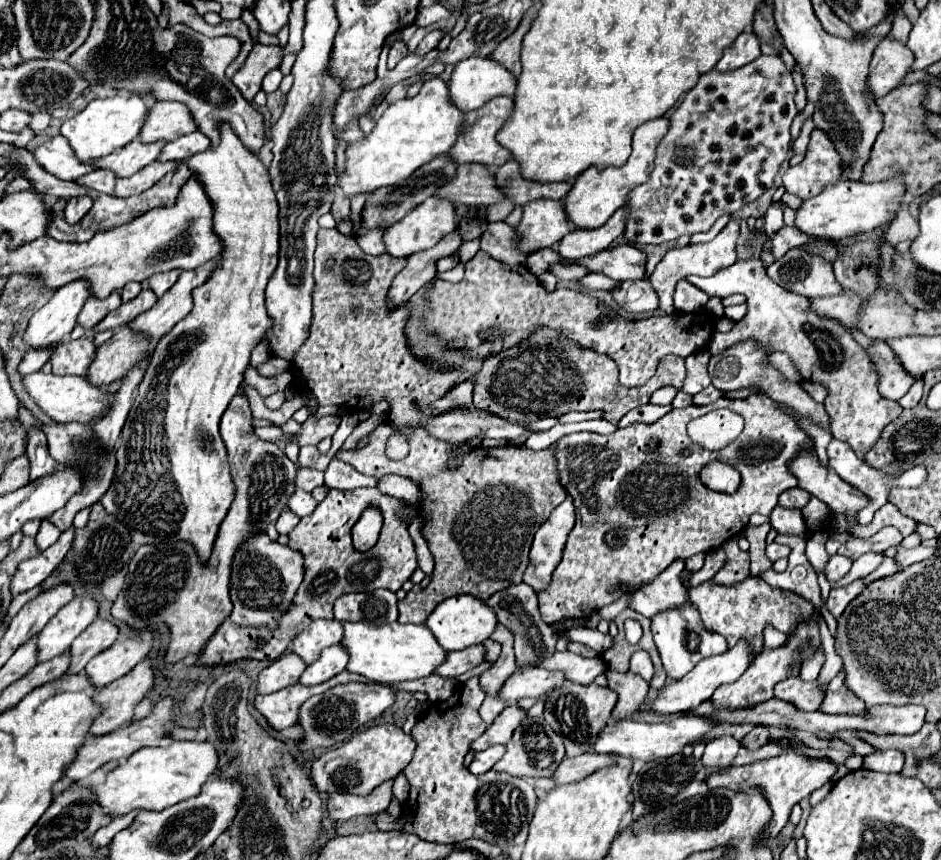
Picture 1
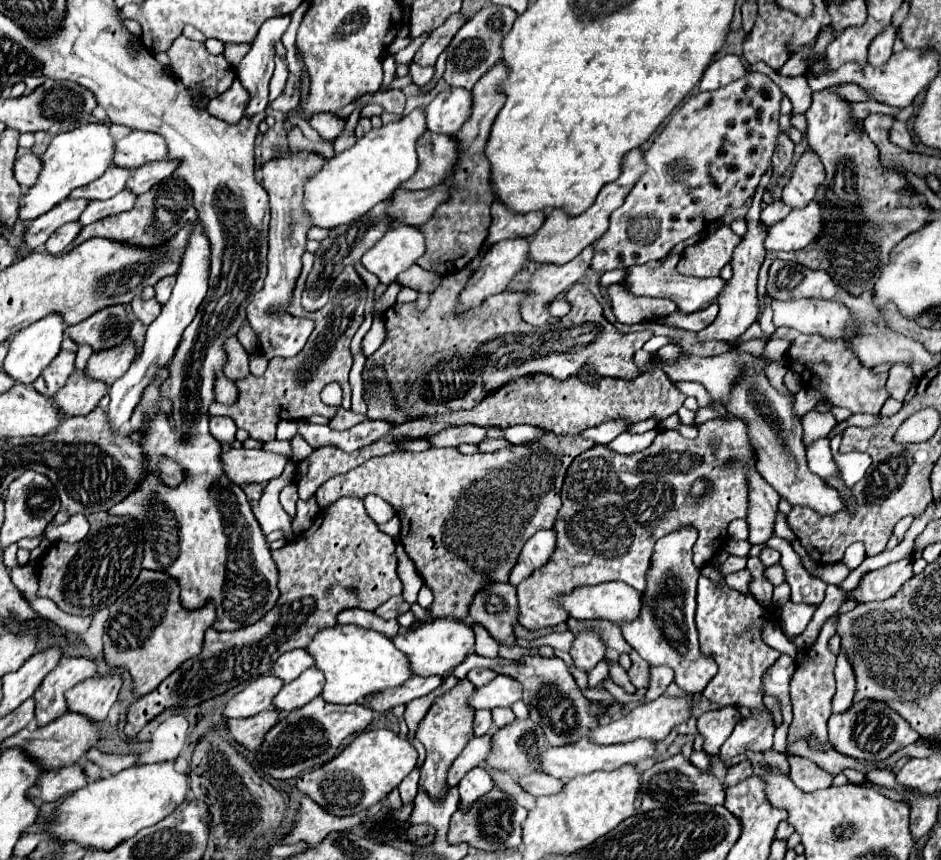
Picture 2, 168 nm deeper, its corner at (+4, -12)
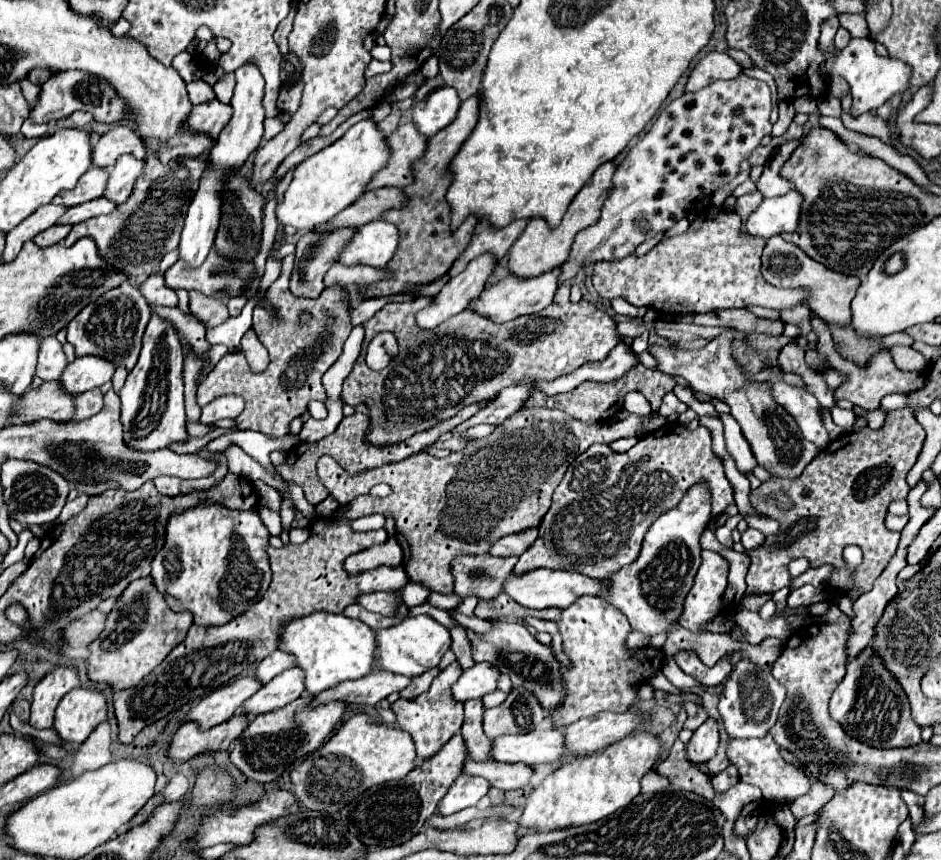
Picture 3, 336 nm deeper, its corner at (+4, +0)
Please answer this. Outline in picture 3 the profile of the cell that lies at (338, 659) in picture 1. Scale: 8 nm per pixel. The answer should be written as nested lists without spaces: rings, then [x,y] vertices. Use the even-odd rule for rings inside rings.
[[[289,668],[287,672],[275,676],[275,680],[263,684],[263,688],[243,704],[243,712],[249,716],[265,714],[275,708],[297,700],[305,692],[305,672],[303,668]]]

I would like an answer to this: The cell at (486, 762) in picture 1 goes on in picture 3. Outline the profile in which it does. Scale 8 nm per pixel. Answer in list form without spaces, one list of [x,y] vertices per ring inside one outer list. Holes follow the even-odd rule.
[[[461,774],[449,792],[443,796],[439,804],[439,814],[455,814],[463,808],[475,806],[485,794],[489,792],[489,782],[481,776],[471,776],[471,774]]]

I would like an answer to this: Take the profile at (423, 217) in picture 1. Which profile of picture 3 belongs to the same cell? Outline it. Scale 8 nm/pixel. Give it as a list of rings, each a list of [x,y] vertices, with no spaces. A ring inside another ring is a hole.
[[[373,220],[357,228],[351,244],[337,258],[343,264],[387,266],[399,246],[399,228],[385,220]]]

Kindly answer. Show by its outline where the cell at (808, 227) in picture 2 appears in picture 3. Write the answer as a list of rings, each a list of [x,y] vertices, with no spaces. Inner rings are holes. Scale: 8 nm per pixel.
[[[797,190],[787,192],[785,196],[767,198],[761,206],[747,218],[747,230],[757,238],[779,236],[781,232],[795,232],[799,226],[803,196]]]

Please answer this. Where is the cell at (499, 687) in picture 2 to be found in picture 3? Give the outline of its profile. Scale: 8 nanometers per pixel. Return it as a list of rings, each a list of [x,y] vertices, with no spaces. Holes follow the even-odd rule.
[[[475,664],[475,668],[465,670],[463,676],[453,686],[455,700],[467,702],[471,698],[483,698],[489,692],[497,690],[497,680],[501,672],[493,664]]]

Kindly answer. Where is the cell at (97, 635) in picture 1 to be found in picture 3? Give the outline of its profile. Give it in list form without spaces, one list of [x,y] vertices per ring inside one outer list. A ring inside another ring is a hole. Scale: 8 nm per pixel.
[[[55,666],[33,688],[33,702],[31,702],[31,720],[29,720],[29,724],[33,728],[51,728],[53,726],[53,718],[55,718],[55,708],[57,708],[59,700],[75,686],[79,686],[79,672],[77,672],[77,668],[73,668],[73,666]]]

